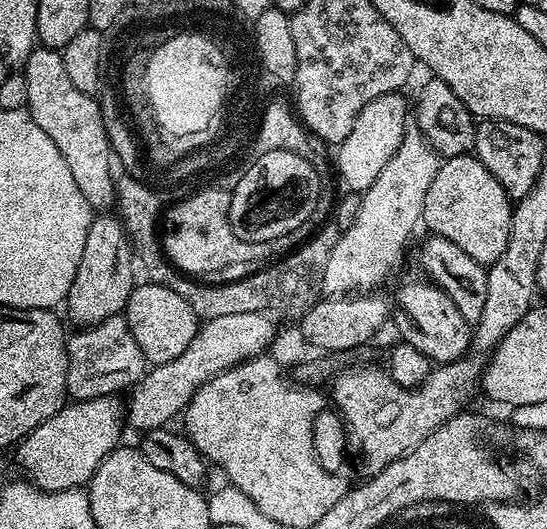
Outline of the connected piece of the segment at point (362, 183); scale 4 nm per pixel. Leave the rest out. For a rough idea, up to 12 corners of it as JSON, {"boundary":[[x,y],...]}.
{"boundary":[[404,96],[368,101],[337,144],[347,192],[368,190],[400,149]]}

